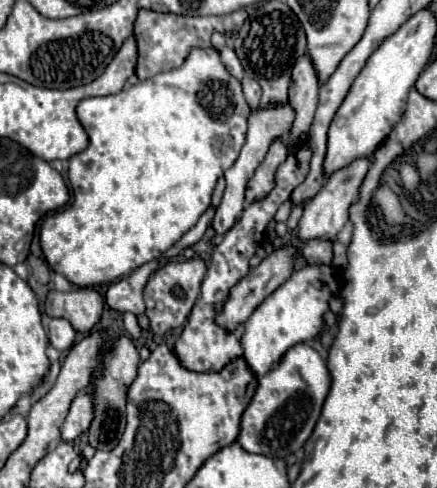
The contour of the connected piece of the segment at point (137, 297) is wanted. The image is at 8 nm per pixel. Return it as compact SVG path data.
M151 261L143 267L139 267L137 271L133 271L129 277L113 283L107 291L107 303L111 309L117 311L131 311L137 317L145 313L145 303L143 303L143 287L151 275L151 271L155 271L157 261Z

